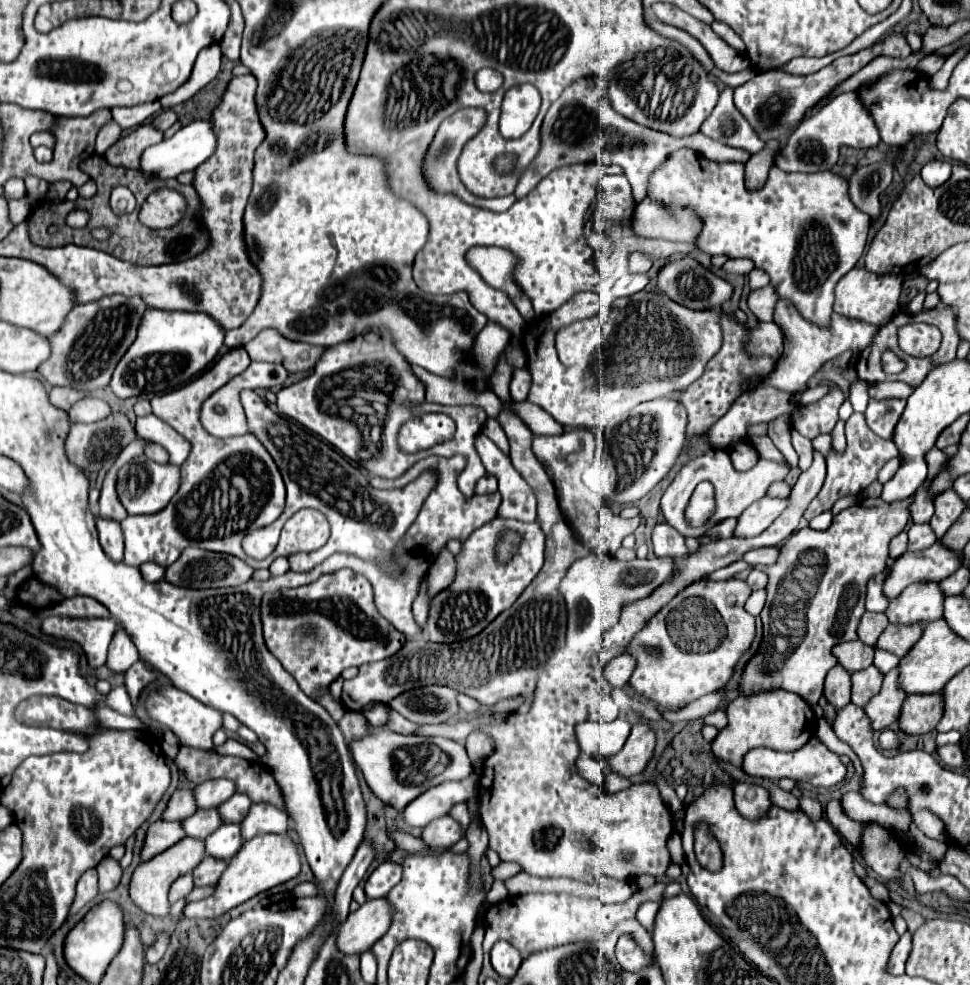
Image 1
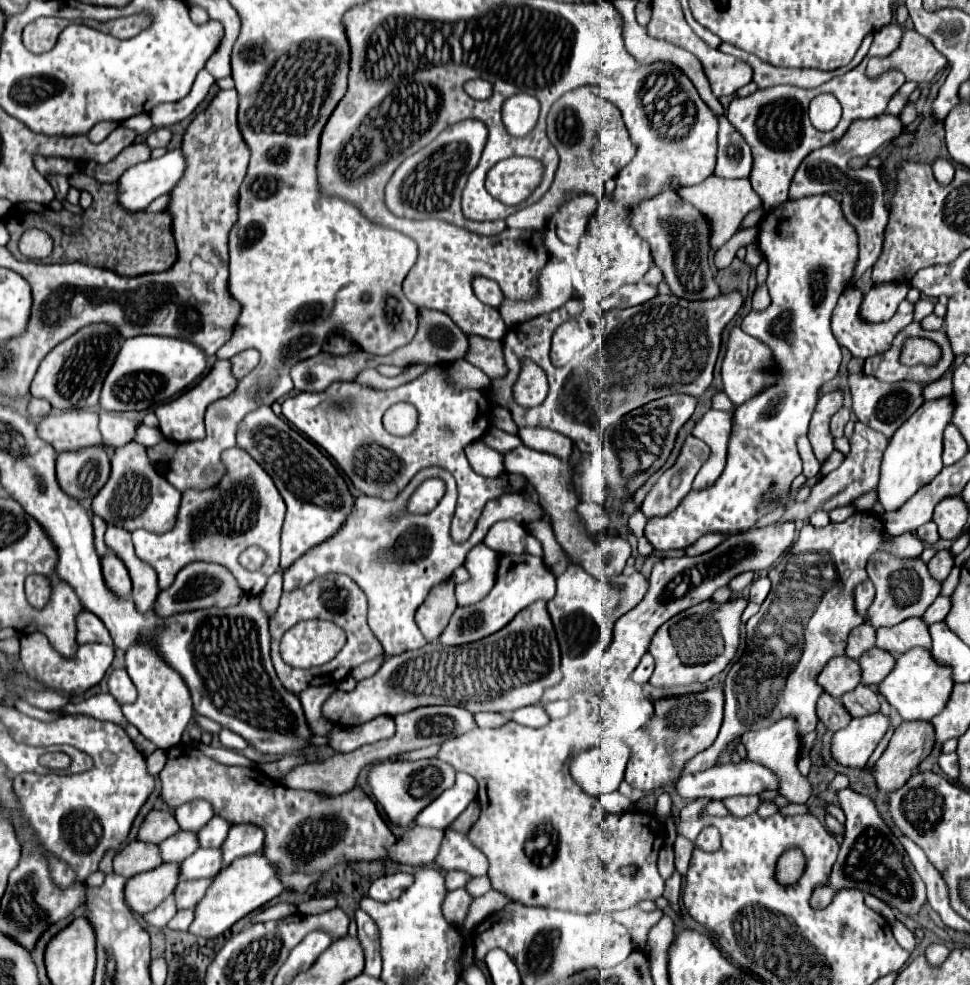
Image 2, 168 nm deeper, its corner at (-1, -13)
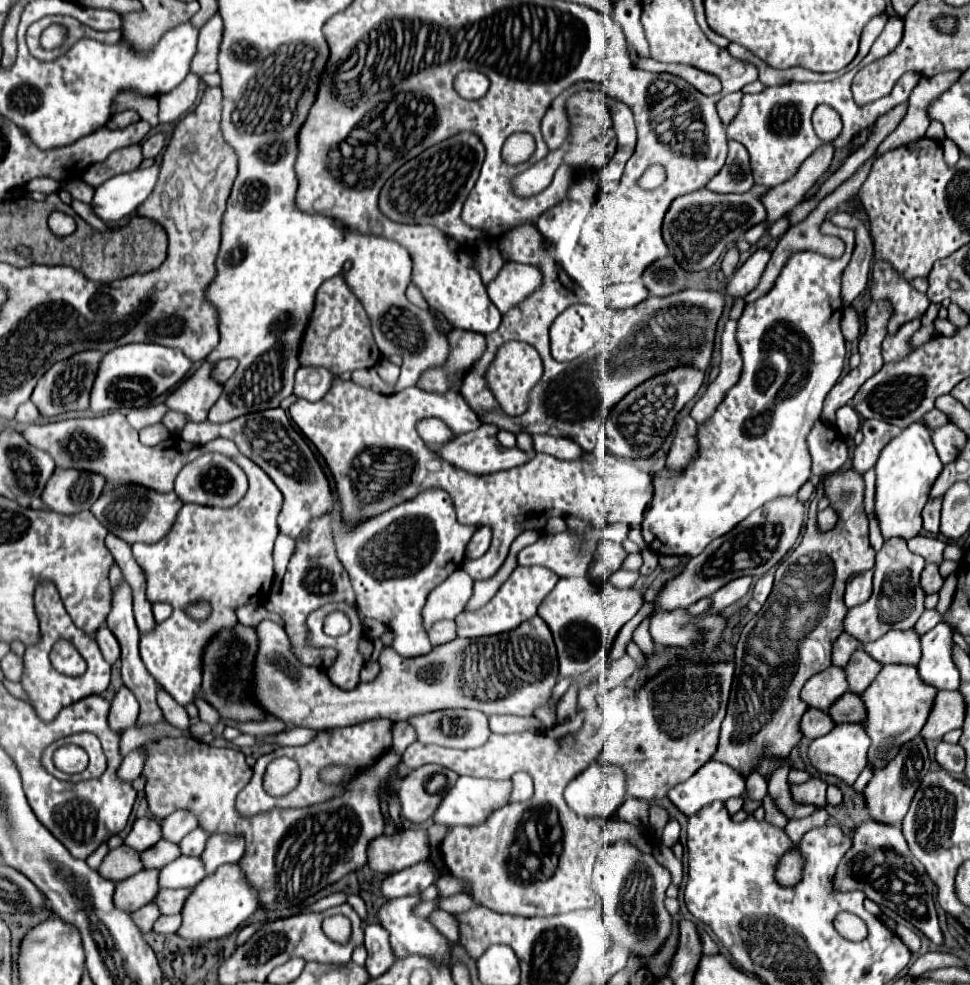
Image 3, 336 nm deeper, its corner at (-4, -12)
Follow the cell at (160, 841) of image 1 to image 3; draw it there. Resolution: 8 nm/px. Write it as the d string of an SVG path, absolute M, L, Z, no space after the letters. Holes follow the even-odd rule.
M120 845L118 849L112 849L104 857L98 873L102 877L118 883L118 881L124 881L124 879L132 877L134 873L138 873L142 869L144 867L142 867L140 853L136 849L132 849L132 847L128 847L128 845Z

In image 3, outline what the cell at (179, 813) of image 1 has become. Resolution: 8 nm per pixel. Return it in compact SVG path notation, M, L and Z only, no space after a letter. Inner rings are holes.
M140 817L140 819L136 819L136 823L124 843L134 847L136 851L144 851L144 849L150 849L152 845L156 845L160 839L162 839L160 823L152 817Z

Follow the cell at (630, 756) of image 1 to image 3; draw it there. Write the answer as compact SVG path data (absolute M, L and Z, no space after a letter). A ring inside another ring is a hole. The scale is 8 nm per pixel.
M680 661L676 667L668 667L660 671L654 679L650 679L642 689L638 689L638 695L634 701L630 701L630 711L634 713L632 721L638 721L638 727L630 731L630 735L616 735L610 737L604 743L600 759L608 765L620 763L626 773L626 789L628 797L638 799L662 799L668 795L668 791L686 781L696 773L698 767L702 767L710 757L714 755L714 749L718 745L718 733L720 723L726 715L728 705L728 693L732 687L734 677L734 663L706 663L706 665L692 665L686 661Z

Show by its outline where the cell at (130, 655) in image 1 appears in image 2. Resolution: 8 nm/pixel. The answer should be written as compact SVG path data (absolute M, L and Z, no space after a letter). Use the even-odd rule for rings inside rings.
M113 670L107 684L109 684L109 694L117 700L119 706L135 702L137 690L135 690L135 686L133 686L133 682L125 670Z

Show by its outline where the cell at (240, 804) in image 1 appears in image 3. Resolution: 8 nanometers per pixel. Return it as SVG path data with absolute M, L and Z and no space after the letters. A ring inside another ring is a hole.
M194 829L192 833L188 833L182 841L180 841L180 849L184 855L200 855L206 849L206 841L208 841L210 833L204 829Z

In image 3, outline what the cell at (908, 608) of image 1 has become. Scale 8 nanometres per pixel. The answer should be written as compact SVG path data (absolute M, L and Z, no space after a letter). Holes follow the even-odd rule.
M890 629L880 639L866 643L864 651L884 665L888 663L916 665L922 655L922 645L920 645L920 635L914 629L904 629L904 631Z

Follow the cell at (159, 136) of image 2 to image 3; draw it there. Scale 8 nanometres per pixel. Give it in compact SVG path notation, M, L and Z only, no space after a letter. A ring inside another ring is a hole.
M156 133L152 137L148 137L144 143L142 143L142 153L144 157L158 157L158 153L164 149L168 137L164 133Z

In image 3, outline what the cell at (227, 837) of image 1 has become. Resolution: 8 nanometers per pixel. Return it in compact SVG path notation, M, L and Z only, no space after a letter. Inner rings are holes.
M178 857L160 871L160 887L196 887L206 877L206 869L200 857Z

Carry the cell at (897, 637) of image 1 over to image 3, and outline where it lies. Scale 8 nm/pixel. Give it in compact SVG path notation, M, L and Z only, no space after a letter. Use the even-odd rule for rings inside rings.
M862 647L858 651L854 651L848 665L844 667L850 691L862 695L868 689L868 685L876 679L876 675L880 673L882 667L884 665L880 661L876 661L874 657L870 657Z

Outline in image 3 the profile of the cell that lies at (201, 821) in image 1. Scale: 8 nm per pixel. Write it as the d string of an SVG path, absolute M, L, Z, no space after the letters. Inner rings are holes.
M158 841L158 845L142 851L142 863L146 869L162 869L164 865L172 863L178 855L182 855L180 845L172 841Z

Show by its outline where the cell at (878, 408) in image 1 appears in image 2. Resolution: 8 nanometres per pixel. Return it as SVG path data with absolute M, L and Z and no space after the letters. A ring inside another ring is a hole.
M863 372L849 374L849 390L851 390L851 396L853 396L853 414L863 424L867 424L873 430L891 438L895 434L895 430L911 414L915 414L917 408L925 402L925 398L923 398L923 388L925 386L927 386L925 382L893 382L893 384L879 382L879 378L867 376Z

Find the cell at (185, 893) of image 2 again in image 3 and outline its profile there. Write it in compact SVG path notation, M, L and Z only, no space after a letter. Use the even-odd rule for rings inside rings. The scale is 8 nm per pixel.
M160 889L156 903L162 909L162 915L182 913L182 907L190 893L192 893L192 889Z

